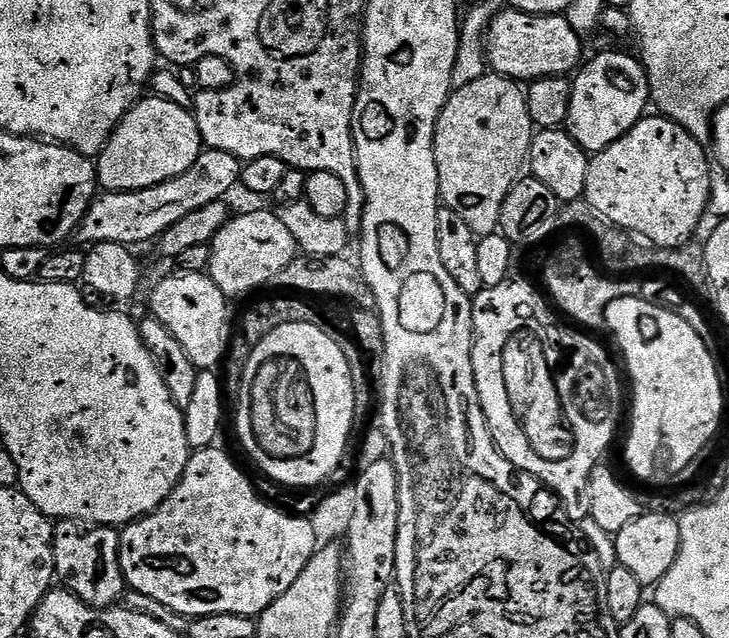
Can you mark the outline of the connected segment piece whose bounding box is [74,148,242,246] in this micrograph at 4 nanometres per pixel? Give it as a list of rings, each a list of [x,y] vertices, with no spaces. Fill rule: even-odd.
[[[213,148],[201,151],[194,166],[190,166],[190,170],[178,178],[137,192],[104,192],[97,195],[86,210],[84,221],[75,231],[75,239],[80,239],[84,246],[102,242],[137,246],[147,240],[155,241],[163,232],[170,230],[174,222],[186,218],[186,214],[202,206],[210,206],[210,202],[224,200],[235,184],[237,187],[241,176],[241,161],[232,154]]]

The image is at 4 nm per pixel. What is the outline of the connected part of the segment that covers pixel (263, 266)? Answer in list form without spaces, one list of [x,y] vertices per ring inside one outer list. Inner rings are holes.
[[[244,212],[241,216],[233,215],[218,230],[210,245],[210,262],[207,275],[229,298],[244,296],[263,284],[271,285],[276,276],[286,265],[295,260],[298,249],[290,230],[273,212]]]

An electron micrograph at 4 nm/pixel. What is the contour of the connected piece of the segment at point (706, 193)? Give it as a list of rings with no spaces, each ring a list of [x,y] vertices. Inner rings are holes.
[[[648,114],[626,135],[618,138],[618,142],[606,146],[606,150],[595,153],[589,159],[583,199],[588,200],[587,207],[608,221],[613,229],[624,234],[633,232],[660,250],[680,250],[691,241],[688,239],[699,230],[708,212],[713,174],[713,169],[708,168],[708,160],[710,164],[705,145],[698,143],[682,126],[667,116]]]

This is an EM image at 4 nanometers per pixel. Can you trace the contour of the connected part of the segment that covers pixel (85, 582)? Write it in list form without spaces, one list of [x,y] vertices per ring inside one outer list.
[[[62,520],[53,527],[52,549],[56,576],[67,591],[92,608],[113,607],[125,595],[126,585],[120,569],[120,532],[112,526],[92,526],[80,532],[75,520]]]

